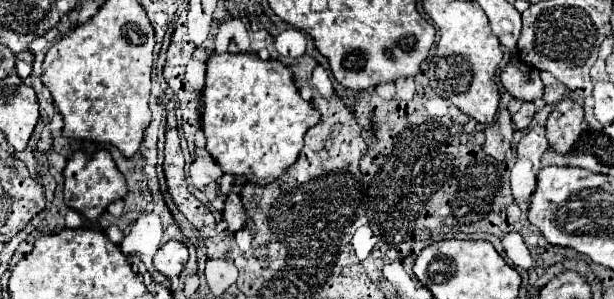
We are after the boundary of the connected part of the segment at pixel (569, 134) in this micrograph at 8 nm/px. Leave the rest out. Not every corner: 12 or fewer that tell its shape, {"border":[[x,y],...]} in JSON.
{"border":[[558,101],[546,139],[566,155],[582,133],[582,105]]}

